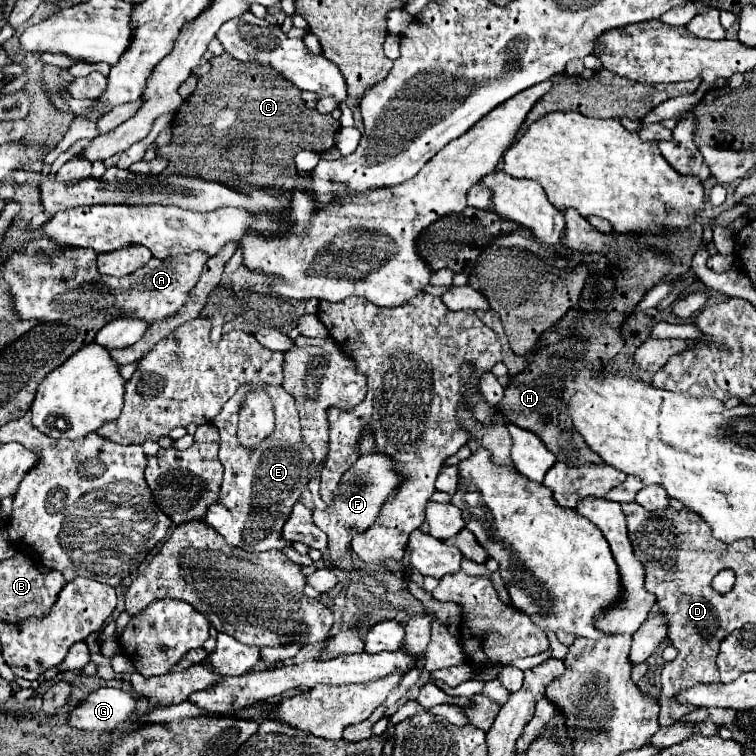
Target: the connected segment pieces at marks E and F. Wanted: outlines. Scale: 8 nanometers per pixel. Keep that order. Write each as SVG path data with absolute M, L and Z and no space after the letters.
M253 384L240 386L234 397L224 403L220 413L212 421L220 431L220 461L224 465L224 483L220 487L218 505L210 505L204 521L214 527L230 545L242 547L246 551L266 551L272 547L282 549L288 545L278 537L278 533L282 531L282 521L286 521L286 515L290 515L294 501L300 499L300 493L308 487L310 481L306 473L310 465L310 449L302 445L294 397L290 397L290 393L286 393L282 387L261 387L272 399L276 429L256 451L244 449L237 438L242 401L246 393L256 389Z
M370 453L370 455L360 455L358 461L342 475L332 503L326 509L312 509L314 523L328 535L328 553L332 561L338 561L352 543L352 537L356 533L364 533L378 517L380 507L384 501L402 485L406 475L400 473L398 465L388 453Z

